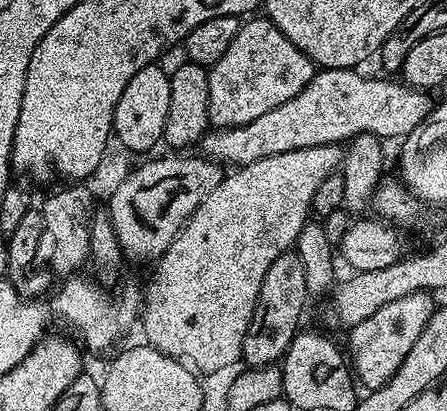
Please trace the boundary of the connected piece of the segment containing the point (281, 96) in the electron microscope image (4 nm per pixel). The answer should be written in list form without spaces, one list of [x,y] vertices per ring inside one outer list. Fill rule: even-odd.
[[[256,18],[241,23],[238,34],[234,34],[234,42],[226,46],[226,54],[208,68],[208,123],[213,129],[241,128],[246,122],[254,122],[254,118],[262,118],[266,110],[290,102],[290,98],[304,89],[318,71],[310,57],[302,54],[272,20],[252,19]]]

